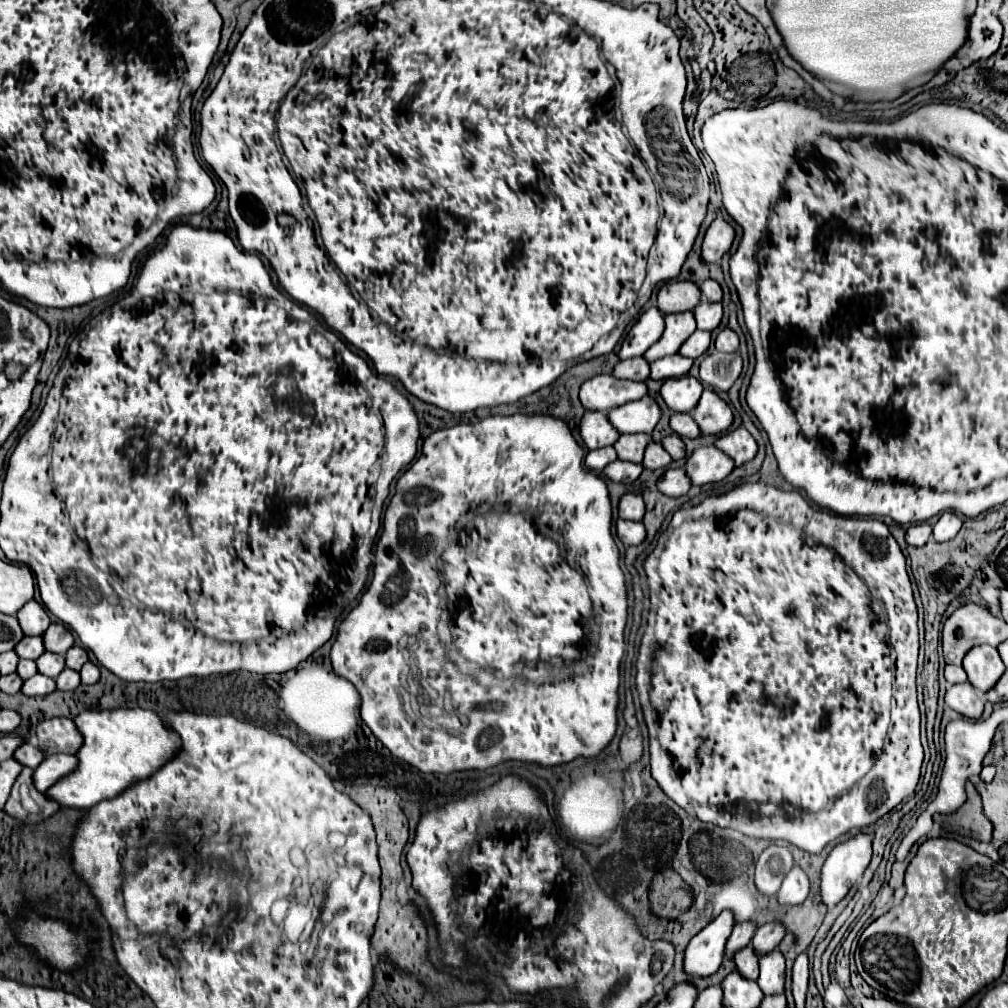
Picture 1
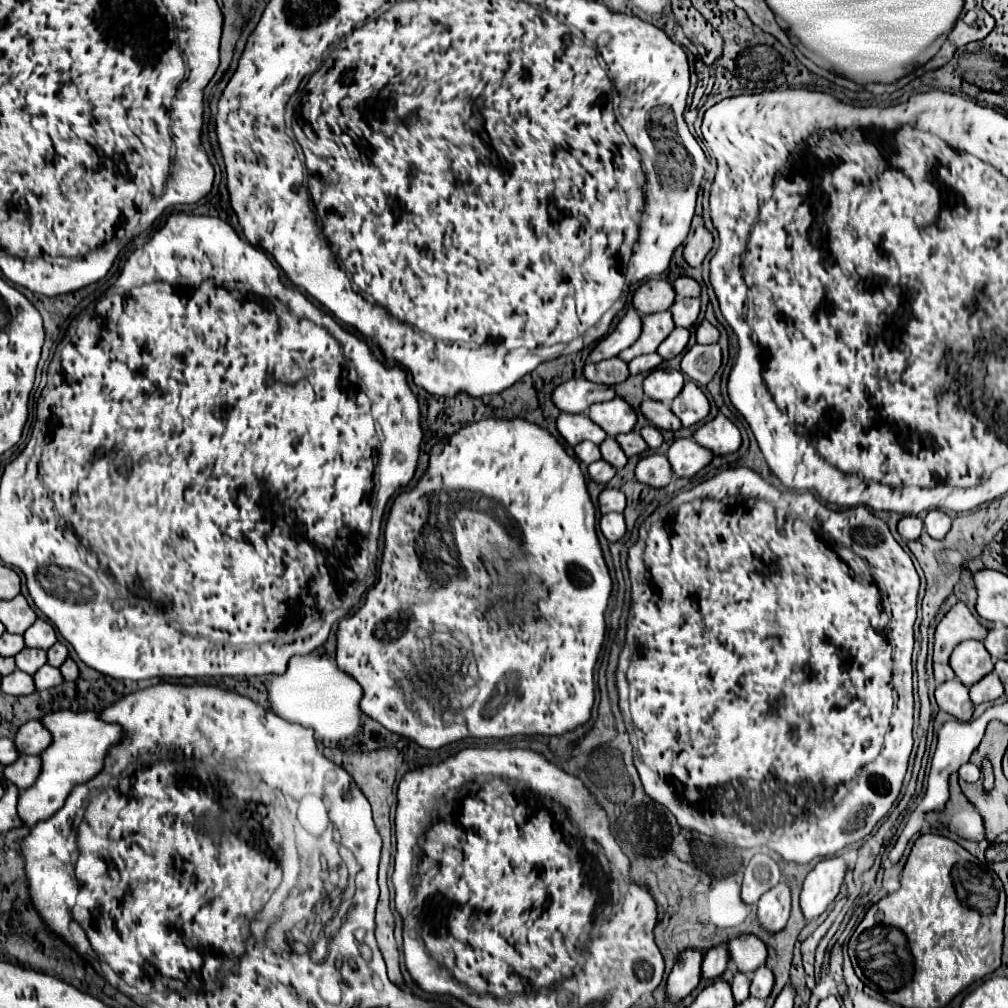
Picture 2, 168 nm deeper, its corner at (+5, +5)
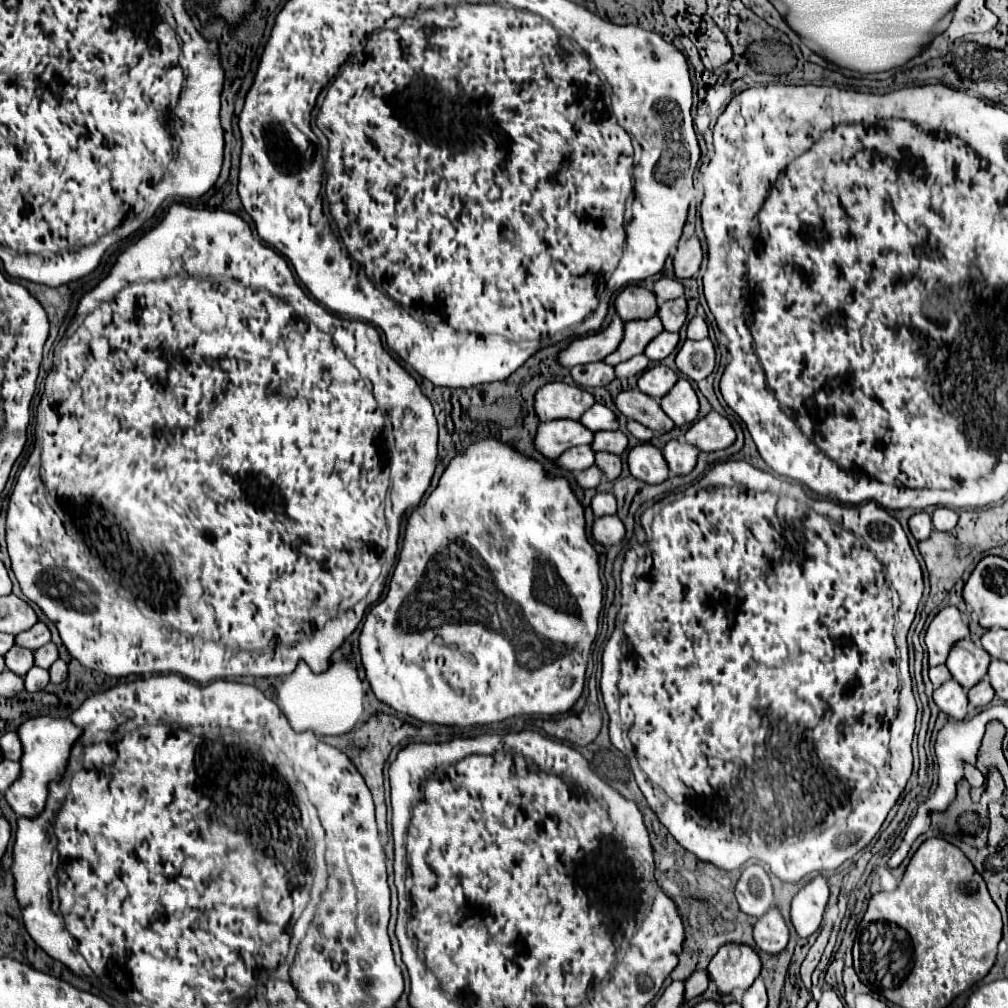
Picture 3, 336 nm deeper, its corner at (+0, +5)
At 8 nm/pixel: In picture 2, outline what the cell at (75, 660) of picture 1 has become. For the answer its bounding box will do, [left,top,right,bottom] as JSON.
[48,643,68,667]

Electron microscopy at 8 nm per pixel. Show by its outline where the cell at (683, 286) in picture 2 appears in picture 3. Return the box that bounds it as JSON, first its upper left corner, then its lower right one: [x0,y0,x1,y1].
[653,277,684,305]

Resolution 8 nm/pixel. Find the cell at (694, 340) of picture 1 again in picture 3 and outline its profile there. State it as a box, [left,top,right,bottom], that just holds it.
[645,333,679,361]

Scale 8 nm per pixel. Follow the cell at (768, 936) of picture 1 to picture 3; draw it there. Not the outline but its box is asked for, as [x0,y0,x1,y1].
[707,943,761,995]

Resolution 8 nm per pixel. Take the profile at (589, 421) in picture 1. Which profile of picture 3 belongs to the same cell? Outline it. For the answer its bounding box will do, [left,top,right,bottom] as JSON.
[533,419,593,459]

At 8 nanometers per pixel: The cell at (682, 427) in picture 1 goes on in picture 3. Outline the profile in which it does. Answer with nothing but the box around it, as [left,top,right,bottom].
[615,389,673,433]

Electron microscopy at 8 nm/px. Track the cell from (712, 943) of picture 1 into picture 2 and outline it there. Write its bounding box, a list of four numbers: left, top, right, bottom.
[666,949,704,1001]

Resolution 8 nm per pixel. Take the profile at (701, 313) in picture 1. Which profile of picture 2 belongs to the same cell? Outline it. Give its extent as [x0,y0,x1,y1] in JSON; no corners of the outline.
[670,299,700,329]

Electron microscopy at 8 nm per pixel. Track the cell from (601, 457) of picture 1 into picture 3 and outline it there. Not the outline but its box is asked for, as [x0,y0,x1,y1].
[555,445,595,471]

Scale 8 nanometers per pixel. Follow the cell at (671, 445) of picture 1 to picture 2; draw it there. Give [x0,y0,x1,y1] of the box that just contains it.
[640,427,664,449]

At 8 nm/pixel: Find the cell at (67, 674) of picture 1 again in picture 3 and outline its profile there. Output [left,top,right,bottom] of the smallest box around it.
[23,667,49,693]

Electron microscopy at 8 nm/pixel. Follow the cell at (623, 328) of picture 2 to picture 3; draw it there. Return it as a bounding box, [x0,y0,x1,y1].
[557,317,623,369]

